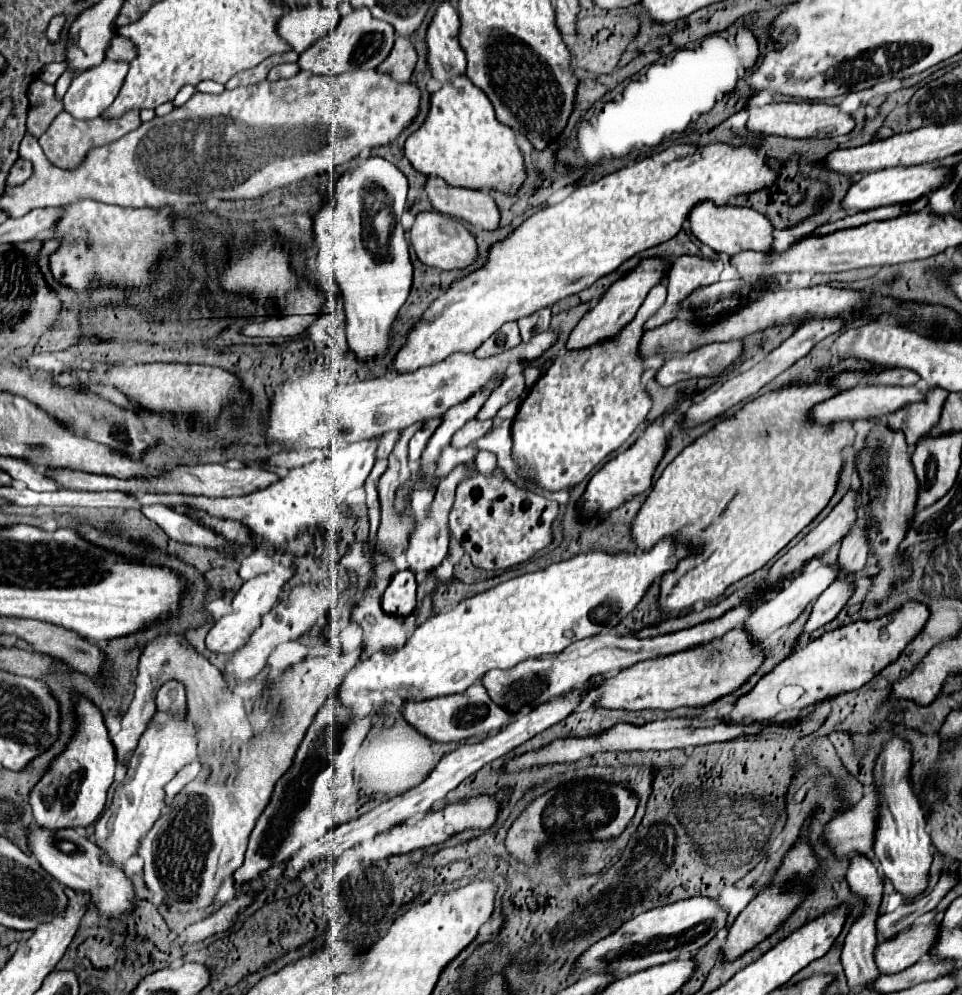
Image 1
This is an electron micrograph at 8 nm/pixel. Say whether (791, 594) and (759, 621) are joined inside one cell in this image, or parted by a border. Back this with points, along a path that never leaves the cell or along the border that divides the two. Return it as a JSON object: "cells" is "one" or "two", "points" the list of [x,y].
{"cells":"one","points":[[774,607]]}

